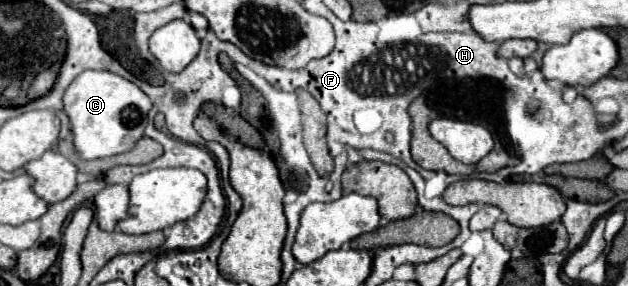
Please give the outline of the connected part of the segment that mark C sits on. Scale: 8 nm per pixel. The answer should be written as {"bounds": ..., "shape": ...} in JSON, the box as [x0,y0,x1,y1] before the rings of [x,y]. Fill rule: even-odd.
{"bounds":[63,70,151,160],"shape":[[[85,70],[79,74],[63,96],[65,112],[75,134],[75,150],[85,160],[107,158],[131,150],[143,136],[147,112],[151,110],[149,96],[127,78],[107,70]]]}

